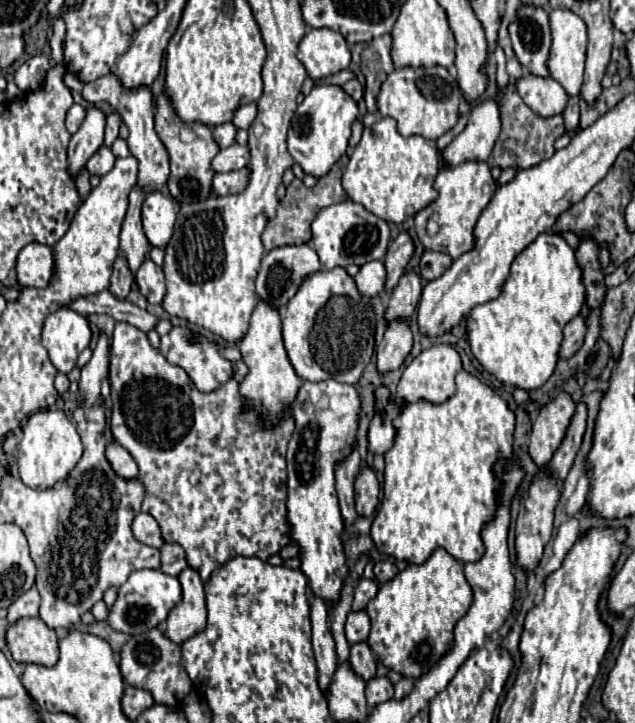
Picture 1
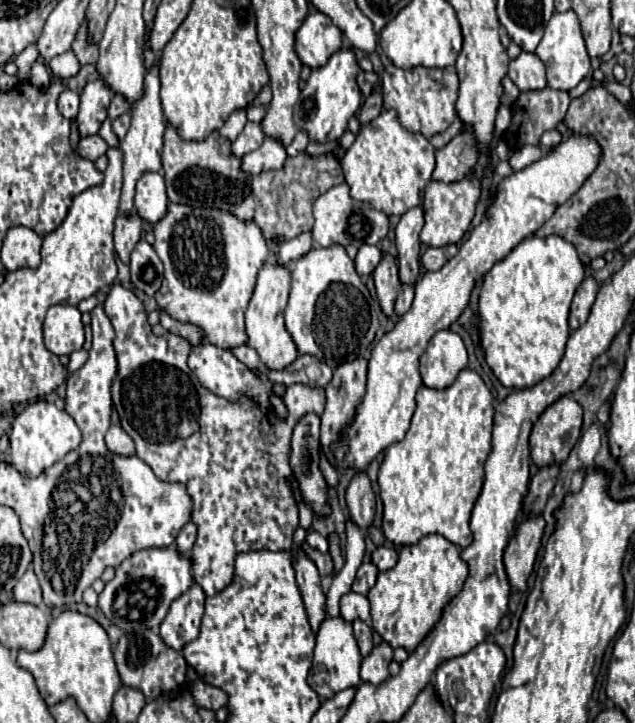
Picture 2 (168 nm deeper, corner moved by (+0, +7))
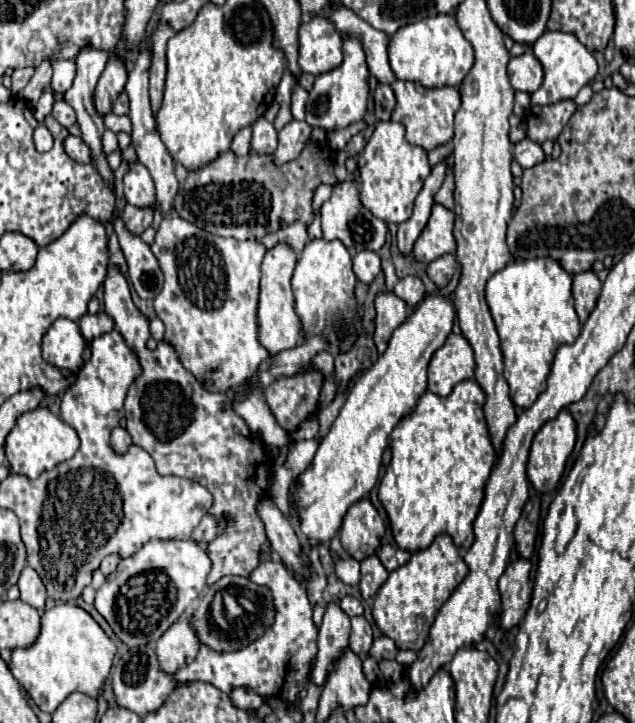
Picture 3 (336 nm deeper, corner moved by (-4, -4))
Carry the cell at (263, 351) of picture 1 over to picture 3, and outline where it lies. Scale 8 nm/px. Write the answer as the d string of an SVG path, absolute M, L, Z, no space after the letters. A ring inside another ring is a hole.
M276 243L272 249L266 251L264 261L262 261L262 281L260 281L260 305L258 305L258 323L260 323L260 343L270 351L280 351L280 347L292 347L292 343L300 343L300 335L302 335L302 323L300 317L296 315L294 309L294 295L292 295L292 287L290 287L290 279L292 279L292 271L296 265L296 253L288 243Z

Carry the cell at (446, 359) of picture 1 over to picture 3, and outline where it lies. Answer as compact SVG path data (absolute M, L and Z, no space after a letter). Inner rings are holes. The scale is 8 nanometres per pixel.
M450 333L446 343L434 351L428 363L428 391L450 395L456 383L472 379L476 369L474 349L464 335Z

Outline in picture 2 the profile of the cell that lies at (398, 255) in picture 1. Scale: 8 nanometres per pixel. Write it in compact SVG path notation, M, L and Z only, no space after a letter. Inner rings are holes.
M386 252L372 276L374 276L374 282L376 282L376 294L378 294L382 312L386 316L392 316L394 314L394 300L396 300L398 286L400 286L398 264L396 264L394 256Z

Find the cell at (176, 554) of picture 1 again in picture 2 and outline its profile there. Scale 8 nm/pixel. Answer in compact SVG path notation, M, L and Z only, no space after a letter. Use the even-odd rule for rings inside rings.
M188 522L188 524L180 530L180 534L178 534L178 538L176 538L176 550L178 550L180 554L186 554L186 552L192 548L194 540L196 540L196 526L194 526L192 522Z

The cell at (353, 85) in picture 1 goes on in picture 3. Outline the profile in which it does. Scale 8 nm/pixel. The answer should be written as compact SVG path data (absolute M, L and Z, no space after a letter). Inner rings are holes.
M378 85L376 91L372 93L374 103L376 103L376 119L378 121L388 121L394 107L396 107L396 99L394 99L394 91L390 85Z

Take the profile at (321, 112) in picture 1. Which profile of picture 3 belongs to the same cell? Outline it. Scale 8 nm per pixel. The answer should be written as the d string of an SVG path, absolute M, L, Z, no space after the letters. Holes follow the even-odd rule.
M346 35L342 43L342 51L344 51L342 65L328 73L318 75L310 91L310 97L306 103L306 123L310 123L312 127L324 127L328 131L334 131L350 123L362 121L366 115L366 103L370 95L370 89L368 89L370 73L366 67L366 55L364 55L360 39Z

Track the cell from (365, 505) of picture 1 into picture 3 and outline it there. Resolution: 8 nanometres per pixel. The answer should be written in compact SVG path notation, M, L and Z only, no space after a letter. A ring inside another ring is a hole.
M368 497L354 503L340 529L340 541L346 553L358 561L366 559L368 555L374 555L380 547L380 539L384 535L384 527L380 523L378 511L370 503Z

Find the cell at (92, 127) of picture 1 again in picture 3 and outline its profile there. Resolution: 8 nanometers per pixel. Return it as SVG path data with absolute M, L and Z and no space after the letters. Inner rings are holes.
M110 57L100 79L96 85L96 93L94 93L94 101L96 101L96 109L100 111L100 115L110 113L114 101L118 99L118 95L124 91L128 79L128 71L124 65L124 59L120 57Z

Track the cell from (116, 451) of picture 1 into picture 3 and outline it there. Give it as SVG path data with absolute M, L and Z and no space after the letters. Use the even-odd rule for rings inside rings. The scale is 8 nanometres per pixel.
M114 427L110 435L110 445L114 447L114 451L126 451L132 445L132 437L124 427Z

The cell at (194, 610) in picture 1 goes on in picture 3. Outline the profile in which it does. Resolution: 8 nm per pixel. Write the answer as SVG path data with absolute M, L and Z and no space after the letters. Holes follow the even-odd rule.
M188 613L182 615L156 643L158 665L164 673L174 675L184 665L192 663L198 655L200 645L196 643L196 635L188 627Z

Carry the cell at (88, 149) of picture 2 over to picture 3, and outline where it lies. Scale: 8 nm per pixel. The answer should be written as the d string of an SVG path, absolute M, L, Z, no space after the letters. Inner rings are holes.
M68 135L64 139L64 151L68 153L70 159L78 161L78 163L90 163L90 151L86 147L86 143L80 139L80 137L74 137L74 135Z

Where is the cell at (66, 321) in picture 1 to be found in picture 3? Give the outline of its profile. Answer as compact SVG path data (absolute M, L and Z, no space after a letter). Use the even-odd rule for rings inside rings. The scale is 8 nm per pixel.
M56 319L42 337L42 357L46 363L76 373L82 367L84 339L80 327L70 319Z

